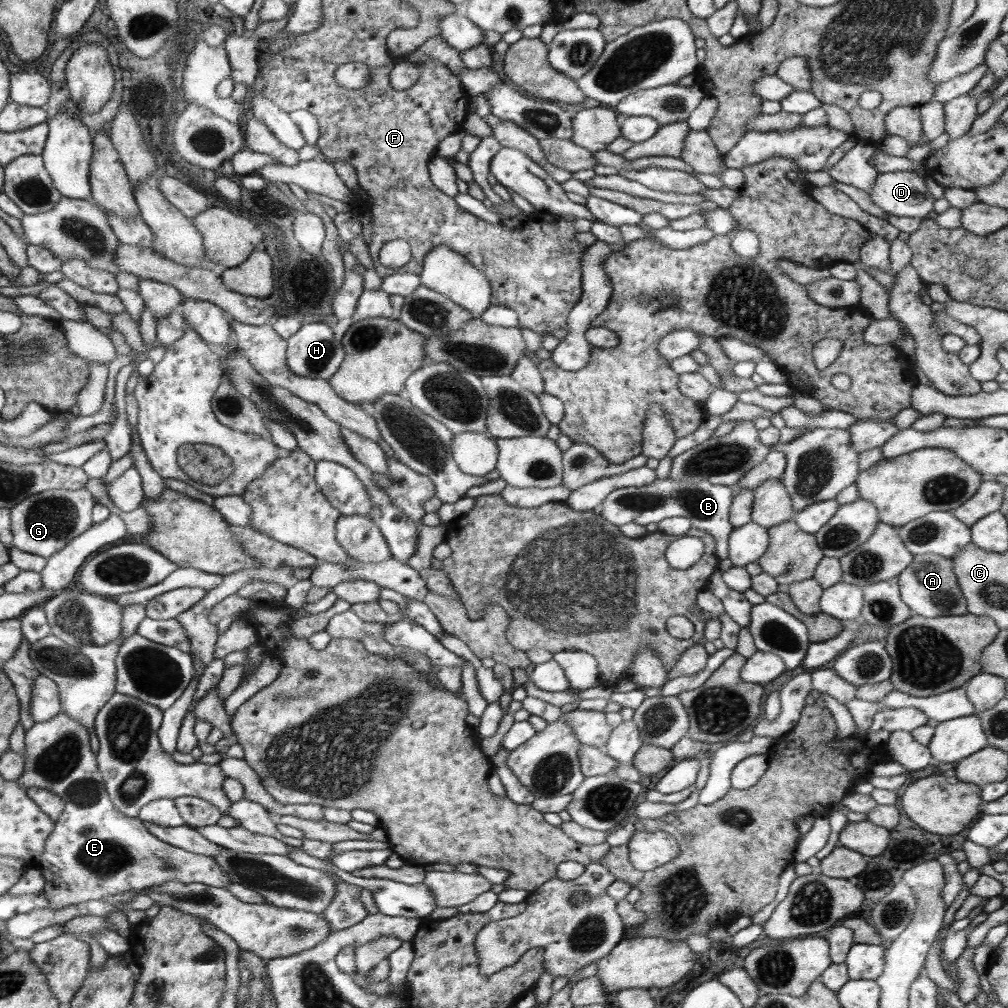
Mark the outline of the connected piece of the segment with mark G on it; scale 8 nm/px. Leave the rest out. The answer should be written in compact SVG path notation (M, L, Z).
M85 487L73 491L64 488L31 494L10 509L10 544L24 553L50 558L90 528L94 505L92 494Z

